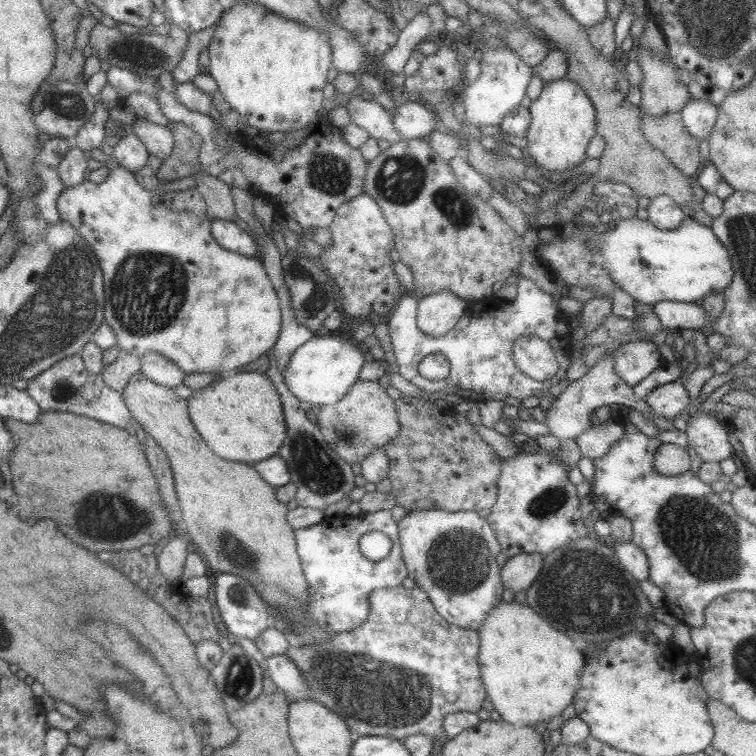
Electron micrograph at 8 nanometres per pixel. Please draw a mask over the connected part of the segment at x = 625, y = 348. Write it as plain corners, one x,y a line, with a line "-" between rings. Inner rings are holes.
644,339
624,343
614,355
618,377
632,388
654,372
662,360
656,343

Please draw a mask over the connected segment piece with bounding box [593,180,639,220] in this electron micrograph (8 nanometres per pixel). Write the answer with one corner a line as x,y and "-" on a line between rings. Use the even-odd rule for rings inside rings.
598,181
594,186
594,194
607,198
613,205
615,213
620,214
622,220
632,218
638,210
638,193
627,184
618,181

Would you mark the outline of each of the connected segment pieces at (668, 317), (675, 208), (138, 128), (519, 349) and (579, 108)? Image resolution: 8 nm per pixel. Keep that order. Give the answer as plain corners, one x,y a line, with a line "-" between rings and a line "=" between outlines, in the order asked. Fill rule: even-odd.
660,301
655,304
654,312
662,323
662,328
668,331
692,328
698,331
699,328
708,326
707,314
698,310
695,303
=
667,194
653,196
647,211
647,219
662,230
678,228
689,213
=
138,119
133,121
129,131
140,138
150,155
164,160
172,152
174,137
168,127
146,119
=
530,334
516,339
512,358
518,370
534,380
547,382
556,373
556,360
550,344
=
567,77
543,84
540,96
527,108
531,113
531,123
527,132
527,147
525,152
534,158
538,167
549,170
550,173
564,173
580,166
587,157
589,142
597,133
597,112
581,86

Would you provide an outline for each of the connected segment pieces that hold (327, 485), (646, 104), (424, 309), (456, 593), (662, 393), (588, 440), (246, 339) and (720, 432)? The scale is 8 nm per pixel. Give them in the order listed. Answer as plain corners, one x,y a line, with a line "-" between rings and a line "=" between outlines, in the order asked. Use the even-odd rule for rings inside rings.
274,350
268,352
270,358
270,368
265,373
268,379
276,386
285,414
287,425
287,438
280,447
280,455
288,463
291,472
291,482
296,484
296,502
299,506
318,510
325,510
331,504
340,502
343,498
348,498
350,492
354,490
354,470
351,464
342,460
333,450
333,447
326,442
318,424
312,424
306,417
306,410
300,407
301,401
296,399
285,380
278,370
278,358
274,356
=
642,47
637,59
643,72
638,107
654,118
680,113
692,96
688,84
681,84
677,76
678,66
673,61
663,61
660,54
650,53
=
449,290
420,296
416,306
418,328
430,336
444,336
464,316
468,305
=
414,510
398,526
408,577
426,592
446,622
477,631
488,613
501,603
505,589
496,563
501,546
487,517
470,511
=
680,380
654,388
644,400
656,416
670,420
674,420
691,404
690,395
=
607,421
602,427
591,427
576,438
580,454
592,460
603,457
609,451
614,441
624,436
626,428
621,423
=
122,166
109,169
108,176
104,182
95,183
84,181
74,187
64,186
57,198
57,210
61,220
69,222
77,233
91,246
94,251
100,268
104,266
104,288
105,288
105,321
116,335
117,345
130,355
142,357
147,352
157,352
174,362
186,375
194,372
208,372
216,374
238,369
248,365
254,360
258,360
262,354
266,354
278,340
282,332
282,310
280,310
280,300
276,296
276,290
272,282
266,276
267,272
262,261
254,257
244,258
244,255
237,252
224,250
212,236
211,221
207,217
208,205
203,199
202,193
196,188
188,190
165,191
162,189
148,190
144,188
136,178
135,173
=
700,412
693,415
688,423
686,435
690,447
702,457
703,462
720,462
734,457
728,431
723,418
710,417

